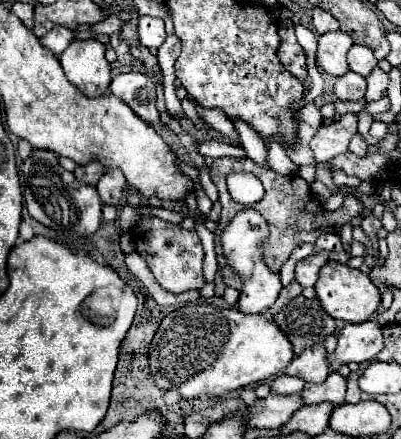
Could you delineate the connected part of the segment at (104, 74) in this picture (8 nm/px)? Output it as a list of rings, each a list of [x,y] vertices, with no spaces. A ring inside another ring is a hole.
[[[96,39],[72,41],[60,55],[66,79],[86,97],[100,97],[110,85],[110,63],[104,57],[106,47]]]

